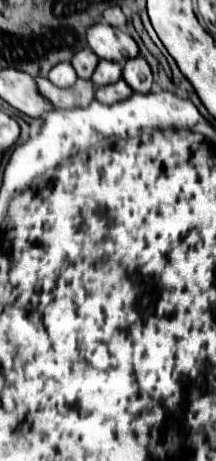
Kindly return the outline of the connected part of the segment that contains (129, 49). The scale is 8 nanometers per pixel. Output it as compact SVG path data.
M97 23L87 31L87 43L99 59L125 63L139 55L139 48L134 39L127 33L109 27L107 23Z

